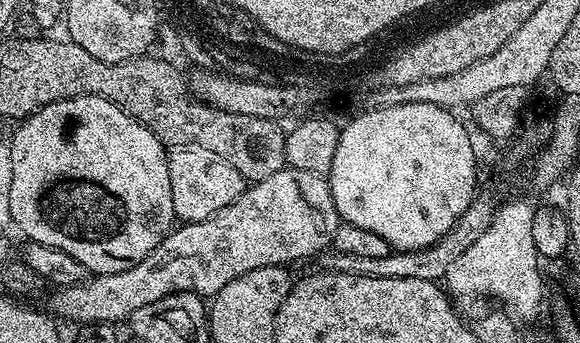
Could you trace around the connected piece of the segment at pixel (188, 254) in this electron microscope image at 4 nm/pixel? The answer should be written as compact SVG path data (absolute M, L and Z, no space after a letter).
M285 166L280 172L270 174L270 178L249 183L244 193L230 202L230 206L218 210L218 214L197 224L181 223L173 227L164 241L150 255L142 258L142 262L138 262L138 266L118 274L86 278L81 284L69 288L56 288L53 291L51 311L57 317L76 320L77 325L112 324L116 320L127 321L134 310L150 306L150 302L158 302L158 298L166 298L175 292L194 292L201 298L212 298L228 282L258 270L259 267L288 266L291 260L304 260L307 256L316 255L319 257L325 251L323 248L327 249L331 245L340 223L342 221L334 206L332 188L327 179Z

